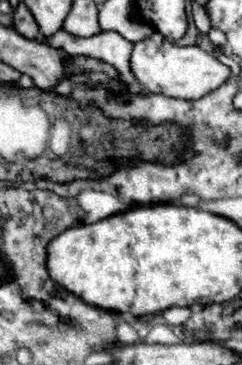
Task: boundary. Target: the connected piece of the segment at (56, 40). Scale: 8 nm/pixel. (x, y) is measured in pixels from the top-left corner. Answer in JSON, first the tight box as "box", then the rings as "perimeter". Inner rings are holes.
{"box":[42,29,142,93],"perimeter":[[[60,29],[50,39],[42,39],[42,41],[46,41],[48,45],[56,49],[62,47],[72,57],[86,55],[86,57],[96,57],[114,65],[120,71],[120,79],[128,85],[128,89],[132,93],[142,93],[142,87],[132,75],[130,63],[128,63],[132,53],[132,43],[126,41],[122,35],[116,35],[116,31],[102,31],[94,37],[82,39],[76,35],[68,35],[64,29]]]}

